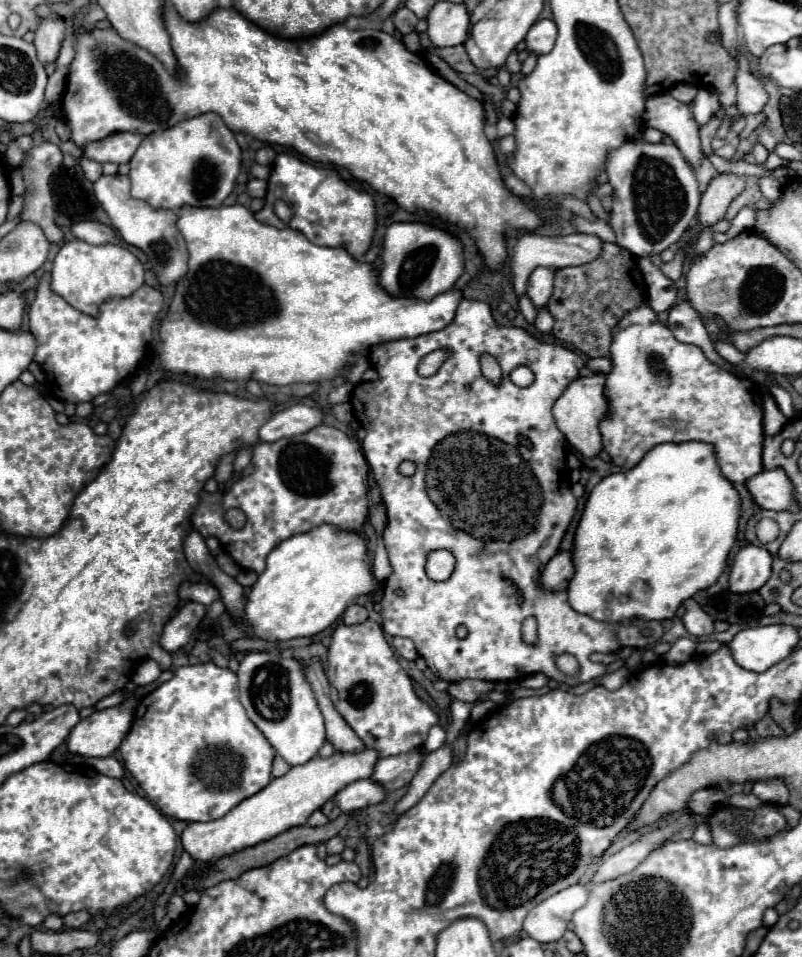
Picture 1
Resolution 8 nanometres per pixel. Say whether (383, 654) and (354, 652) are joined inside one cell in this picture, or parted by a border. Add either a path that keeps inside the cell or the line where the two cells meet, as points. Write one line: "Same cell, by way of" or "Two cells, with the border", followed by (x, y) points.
Same cell, by way of (369, 651)

